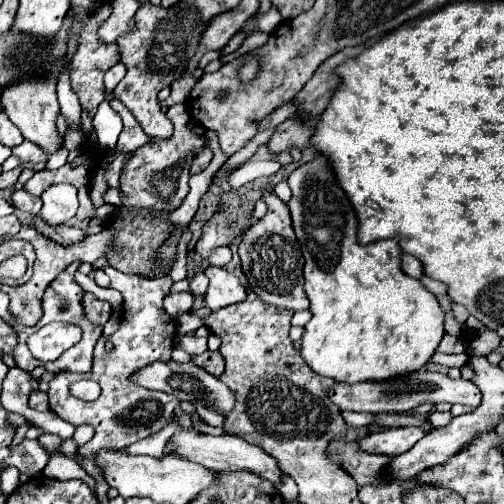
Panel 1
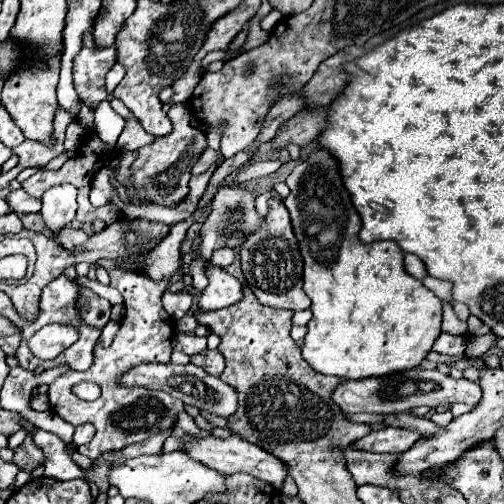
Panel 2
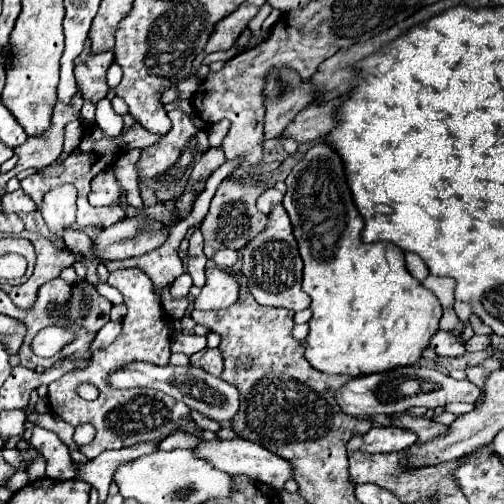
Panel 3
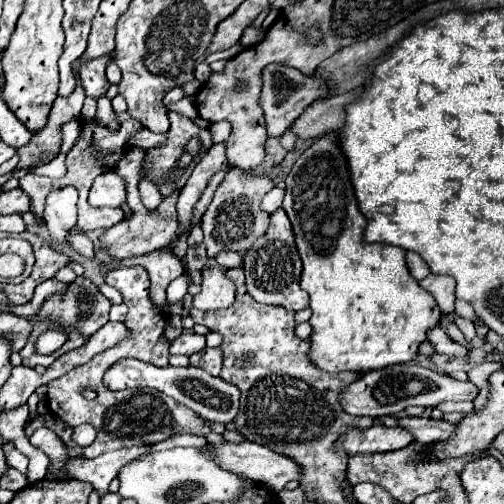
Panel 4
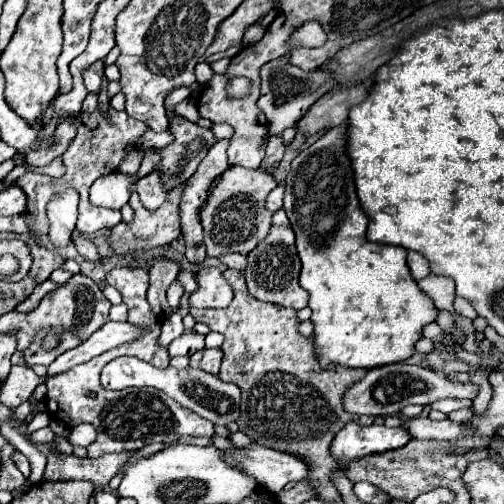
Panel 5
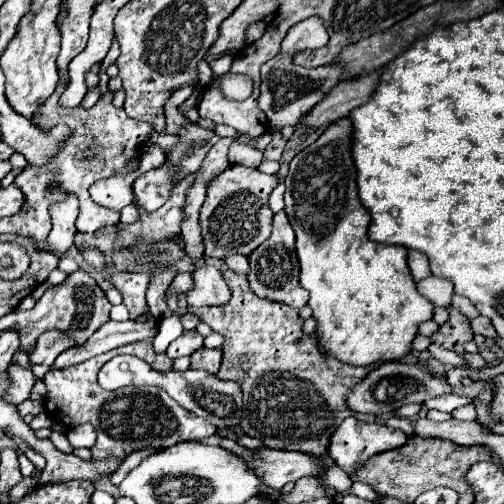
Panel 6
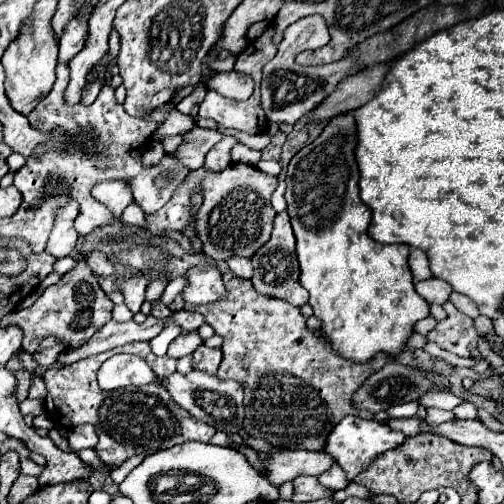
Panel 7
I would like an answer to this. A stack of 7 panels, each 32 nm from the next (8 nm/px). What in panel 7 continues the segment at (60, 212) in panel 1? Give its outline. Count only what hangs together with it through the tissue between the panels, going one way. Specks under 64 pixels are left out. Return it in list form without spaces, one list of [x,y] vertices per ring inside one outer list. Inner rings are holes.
[[[68,202],[58,212],[56,224],[52,228],[52,234],[50,234],[50,240],[48,240],[48,246],[46,246],[46,252],[50,256],[60,260],[74,250],[74,246],[78,242],[78,232],[72,226],[72,218],[76,218],[76,216],[78,216],[78,204],[76,202]]]

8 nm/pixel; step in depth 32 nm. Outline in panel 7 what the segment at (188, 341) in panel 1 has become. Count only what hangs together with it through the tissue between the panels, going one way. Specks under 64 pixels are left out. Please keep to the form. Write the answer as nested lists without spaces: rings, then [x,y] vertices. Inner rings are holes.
[[[182,332],[176,340],[170,342],[168,356],[170,358],[188,356],[188,354],[192,354],[198,348],[198,344],[202,344],[202,338],[198,336],[198,332]]]

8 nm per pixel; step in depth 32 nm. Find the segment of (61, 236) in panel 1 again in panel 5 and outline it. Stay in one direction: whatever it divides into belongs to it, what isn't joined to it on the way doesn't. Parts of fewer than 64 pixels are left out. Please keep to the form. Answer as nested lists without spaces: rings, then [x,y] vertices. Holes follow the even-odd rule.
[[[74,238],[74,244],[78,248],[78,254],[84,256],[88,262],[100,262],[98,250],[96,250],[96,246],[90,240],[86,240],[86,238]]]

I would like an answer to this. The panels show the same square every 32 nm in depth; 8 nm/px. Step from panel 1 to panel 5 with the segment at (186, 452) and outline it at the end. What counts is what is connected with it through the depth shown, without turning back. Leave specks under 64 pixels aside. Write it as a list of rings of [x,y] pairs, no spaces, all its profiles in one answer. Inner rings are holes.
[[[254,444],[242,450],[226,450],[228,464],[242,468],[246,474],[254,476],[264,488],[280,492],[288,482],[298,482],[308,476],[312,466],[296,454],[276,452],[272,448]]]

